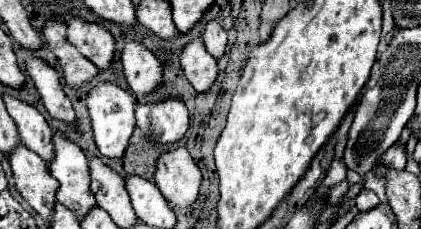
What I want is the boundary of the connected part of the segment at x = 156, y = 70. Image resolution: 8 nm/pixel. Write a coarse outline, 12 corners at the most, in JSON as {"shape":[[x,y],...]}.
{"shape":[[141,43],[121,55],[133,93],[151,95],[163,83],[161,61]]}

